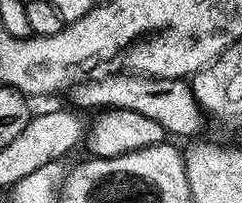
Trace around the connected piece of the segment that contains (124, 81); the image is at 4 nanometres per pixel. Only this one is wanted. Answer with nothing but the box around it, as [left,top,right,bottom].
[68,73,203,135]

